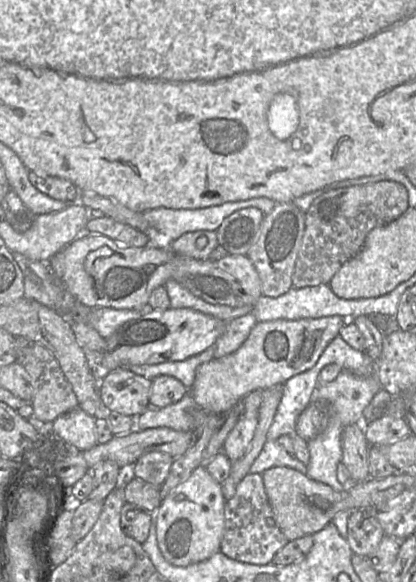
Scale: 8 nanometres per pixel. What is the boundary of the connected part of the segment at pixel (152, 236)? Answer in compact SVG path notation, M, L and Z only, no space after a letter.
M256 197L248 200L225 202L218 205L209 207L196 208L196 209L173 209L167 207L158 207L142 212L145 220L148 222L149 227L145 232L149 236L149 243L157 247L168 248L168 243L178 238L182 234L190 231L197 230L211 230L216 229L221 225L223 220L237 210L247 207L256 207L260 209L264 216L269 214L277 205L273 199L267 197Z

